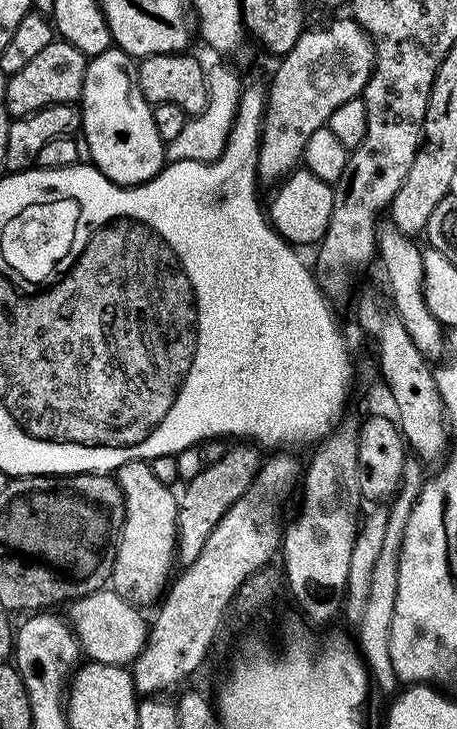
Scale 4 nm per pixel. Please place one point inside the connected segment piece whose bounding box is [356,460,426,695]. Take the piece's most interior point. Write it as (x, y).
(373, 629)

